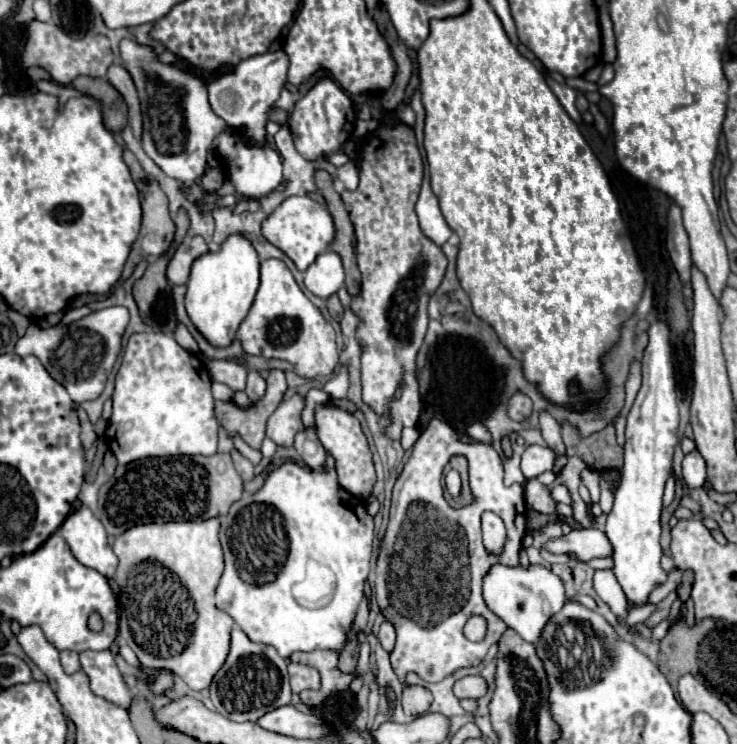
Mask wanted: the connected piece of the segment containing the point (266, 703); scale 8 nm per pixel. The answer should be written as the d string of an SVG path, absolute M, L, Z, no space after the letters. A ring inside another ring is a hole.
M234 625L230 653L222 669L212 679L210 699L216 711L226 719L232 719L236 723L258 721L264 713L284 707L292 699L286 659L282 659L274 647L250 641L246 633Z

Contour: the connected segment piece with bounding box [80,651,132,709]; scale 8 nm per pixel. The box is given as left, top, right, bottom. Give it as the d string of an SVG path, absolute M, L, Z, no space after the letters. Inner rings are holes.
M82 651L80 665L90 679L90 689L94 695L128 709L132 691L126 687L110 651Z

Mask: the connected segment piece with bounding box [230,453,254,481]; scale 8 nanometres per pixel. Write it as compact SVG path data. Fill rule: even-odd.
M230 453L230 455L232 455L232 461L234 461L236 471L240 473L240 477L242 477L244 481L250 481L250 479L254 477L254 465L252 465L246 457L242 457L240 453Z

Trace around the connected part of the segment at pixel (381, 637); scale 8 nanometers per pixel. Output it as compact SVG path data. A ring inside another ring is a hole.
M384 621L384 623L380 625L380 631L378 631L378 641L380 641L380 645L384 647L384 651L388 651L388 653L392 651L394 639L396 639L394 627L392 627L388 621Z

